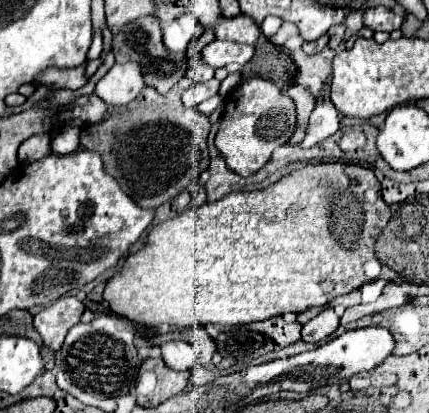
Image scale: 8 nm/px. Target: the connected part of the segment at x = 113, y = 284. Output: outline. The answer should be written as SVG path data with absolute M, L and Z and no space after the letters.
M347 163L307 165L303 169L289 173L287 177L277 181L275 185L269 185L267 189L249 191L249 193L243 193L243 191L229 193L215 203L205 203L197 209L189 209L189 211L185 211L185 213L181 213L181 215L177 215L165 223L155 225L149 231L147 245L141 251L129 255L125 259L121 273L117 273L107 283L105 291L103 291L103 299L109 303L113 313L123 315L123 317L127 317L135 323L147 325L147 327L155 327L161 323L167 323L171 327L193 327L193 325L207 325L207 323L213 323L213 325L245 325L245 323L253 323L253 321L265 321L265 319L271 319L271 317L277 317L283 313L303 313L311 307L323 307L339 295L349 295L367 283L365 273L363 273L363 263L375 257L373 247L375 247L377 235L383 231L387 221L391 219L391 213L393 213L393 209L381 197L381 185L379 185L379 181L371 169L361 167L361 165L347 165Z

